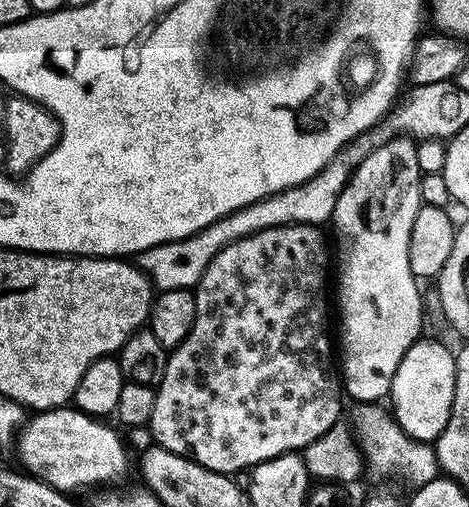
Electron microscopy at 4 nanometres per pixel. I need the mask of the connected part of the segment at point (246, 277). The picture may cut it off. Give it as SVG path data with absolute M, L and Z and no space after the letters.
M286 225L282 229L269 229L230 245L224 251L220 251L216 259L212 259L204 279L196 290L198 310L195 325L182 345L169 354L167 373L164 375L162 385L156 389L158 395L156 411L152 411L148 429L149 432L154 432L154 437L158 440L155 442L161 448L178 457L187 457L188 460L195 461L200 467L213 473L238 475L234 473L245 474L258 465L283 457L285 453L305 451L336 424L337 417L334 416L341 411L342 405L338 402L340 389L336 384L335 374L334 377L330 374L330 341L326 338L326 317L322 314L317 299L309 293L310 284L317 279L318 272L326 261L326 241L322 238L320 230L321 228L313 225Z

